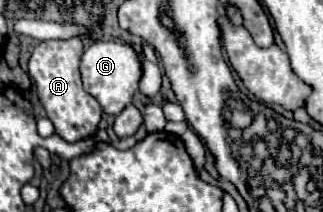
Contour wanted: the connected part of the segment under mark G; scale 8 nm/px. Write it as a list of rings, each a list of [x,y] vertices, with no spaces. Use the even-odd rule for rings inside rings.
[[[98,40],[94,42],[82,56],[80,62],[84,90],[88,90],[106,114],[120,114],[138,92],[138,82],[142,78],[142,60],[138,52],[130,44],[122,44],[118,40]]]

